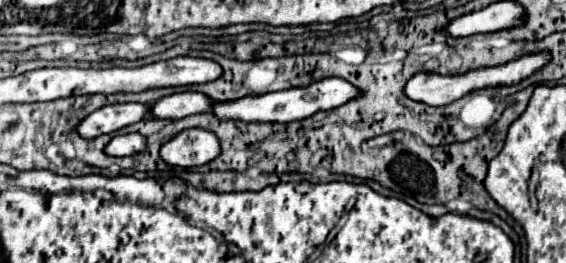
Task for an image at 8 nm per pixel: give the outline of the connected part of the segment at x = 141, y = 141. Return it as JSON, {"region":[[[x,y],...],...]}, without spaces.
{"region":[[[121,134],[107,144],[105,152],[109,156],[133,156],[145,150],[145,146],[147,146],[147,138],[143,134]]]}

